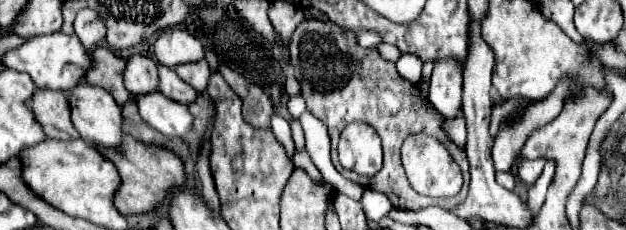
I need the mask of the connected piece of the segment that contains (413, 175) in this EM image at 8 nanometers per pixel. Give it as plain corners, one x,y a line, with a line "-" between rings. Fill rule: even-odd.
409,135
401,149
403,167
407,171
409,183
417,193
423,193
427,197
453,197
461,191
463,177
459,171
459,165
453,161
453,157
447,153
441,141
429,135

